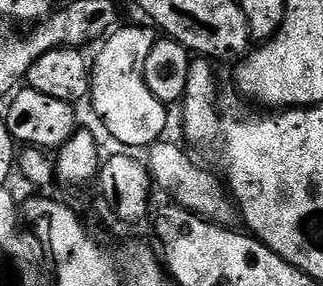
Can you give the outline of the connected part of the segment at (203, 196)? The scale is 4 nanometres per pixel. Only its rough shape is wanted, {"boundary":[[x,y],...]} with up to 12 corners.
{"boundary":[[161,140],[146,161],[175,205],[233,229],[239,207],[217,176]]}

